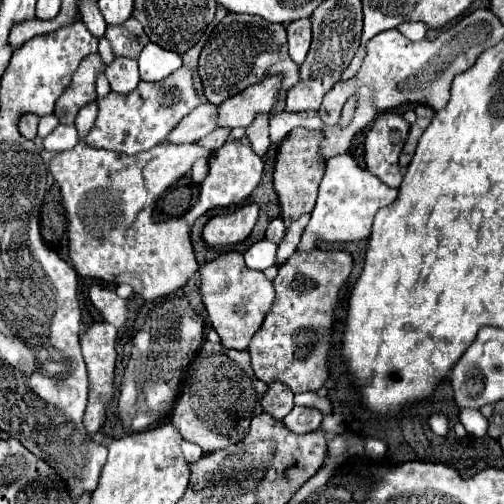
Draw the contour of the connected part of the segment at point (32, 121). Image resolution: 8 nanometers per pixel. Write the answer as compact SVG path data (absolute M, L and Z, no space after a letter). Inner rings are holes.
M24 114L24 116L20 118L18 128L20 128L20 134L22 134L24 138L34 140L34 138L36 138L36 130L38 130L38 116L34 116L34 114Z

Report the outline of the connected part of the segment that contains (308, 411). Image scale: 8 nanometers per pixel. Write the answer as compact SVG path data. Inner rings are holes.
M294 406L292 412L284 418L284 424L288 430L296 432L296 434L304 434L304 432L312 432L320 428L320 420L322 414L316 408L304 408L304 406Z

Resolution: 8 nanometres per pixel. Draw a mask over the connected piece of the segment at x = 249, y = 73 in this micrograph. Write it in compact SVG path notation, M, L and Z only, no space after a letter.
M228 12L226 18L214 28L212 36L208 38L206 46L200 54L198 74L204 84L204 92L208 102L220 104L226 98L242 92L246 86L260 82L268 74L284 74L284 86L280 90L280 98L272 110L258 115L246 129L246 138L252 150L260 156L266 154L270 146L269 120L275 113L284 110L284 96L290 86L298 82L298 66L288 56L288 42L286 42L286 28L282 24L270 24L264 18L252 14L234 14Z

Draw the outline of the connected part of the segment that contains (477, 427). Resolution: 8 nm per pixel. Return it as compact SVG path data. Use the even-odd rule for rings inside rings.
M460 408L460 422L472 436L484 436L488 428L488 420L480 414L480 410L474 408Z

